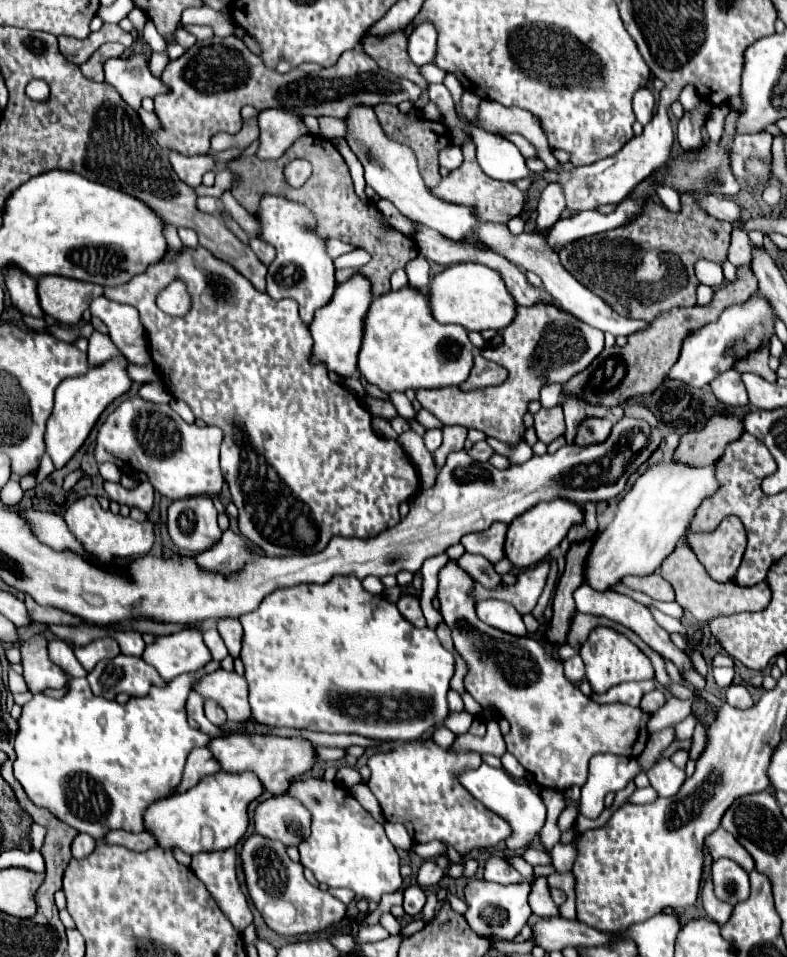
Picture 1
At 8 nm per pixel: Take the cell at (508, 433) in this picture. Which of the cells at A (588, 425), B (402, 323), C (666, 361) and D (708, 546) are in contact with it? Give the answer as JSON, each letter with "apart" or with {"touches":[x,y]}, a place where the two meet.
{"A":"apart","B":{"touches":[436,387]},"C":{"touches":[585,367]},"D":"apart"}

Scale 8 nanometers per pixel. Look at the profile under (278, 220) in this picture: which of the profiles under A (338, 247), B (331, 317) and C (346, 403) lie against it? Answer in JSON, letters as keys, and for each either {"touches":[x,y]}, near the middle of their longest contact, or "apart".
{"A":{"touches":[327,251]},"B":{"touches":[324,304]},"C":{"touches":[293,300]}}

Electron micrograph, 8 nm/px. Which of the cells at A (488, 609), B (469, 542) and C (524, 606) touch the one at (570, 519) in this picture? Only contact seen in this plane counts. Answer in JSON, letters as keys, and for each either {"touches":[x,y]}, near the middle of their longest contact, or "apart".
{"A":"apart","B":{"touches":[505,541]},"C":{"touches":[531,565]}}

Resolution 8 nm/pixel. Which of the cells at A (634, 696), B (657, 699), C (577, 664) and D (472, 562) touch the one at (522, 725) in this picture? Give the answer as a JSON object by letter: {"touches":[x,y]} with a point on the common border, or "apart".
{"A":{"touches":[612,703]},"B":{"touches":[644,710]},"C":{"touches":[566,676]},"D":{"touches":[464,570]}}

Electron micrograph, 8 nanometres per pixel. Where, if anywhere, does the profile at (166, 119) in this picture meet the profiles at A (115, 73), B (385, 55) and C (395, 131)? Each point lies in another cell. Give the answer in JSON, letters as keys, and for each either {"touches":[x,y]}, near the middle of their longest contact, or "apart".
{"A":{"touches":[165,87]},"B":{"touches":[389,71]},"C":{"touches":[385,102]}}

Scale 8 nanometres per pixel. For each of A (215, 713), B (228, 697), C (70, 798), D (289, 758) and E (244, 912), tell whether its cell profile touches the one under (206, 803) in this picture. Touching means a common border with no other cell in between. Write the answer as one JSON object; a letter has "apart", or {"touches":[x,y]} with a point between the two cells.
{"A":"apart","B":"apart","C":{"touches":[153,803]},"D":{"touches":[245,771]},"E":{"touches":[223,849]}}

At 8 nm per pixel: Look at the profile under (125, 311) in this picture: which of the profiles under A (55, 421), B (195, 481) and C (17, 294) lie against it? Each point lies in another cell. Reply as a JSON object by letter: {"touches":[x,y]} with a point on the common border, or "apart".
{"A":{"touches":[126,357]},"B":"apart","C":"apart"}

